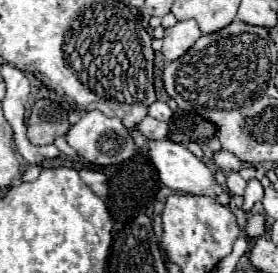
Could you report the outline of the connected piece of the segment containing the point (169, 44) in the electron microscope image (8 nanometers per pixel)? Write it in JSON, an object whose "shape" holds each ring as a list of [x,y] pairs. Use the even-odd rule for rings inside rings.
{"shape":[[[182,20],[172,28],[164,30],[164,46],[162,46],[162,54],[168,62],[180,58],[198,38],[202,36],[202,32],[198,30],[198,24],[194,20]]]}

